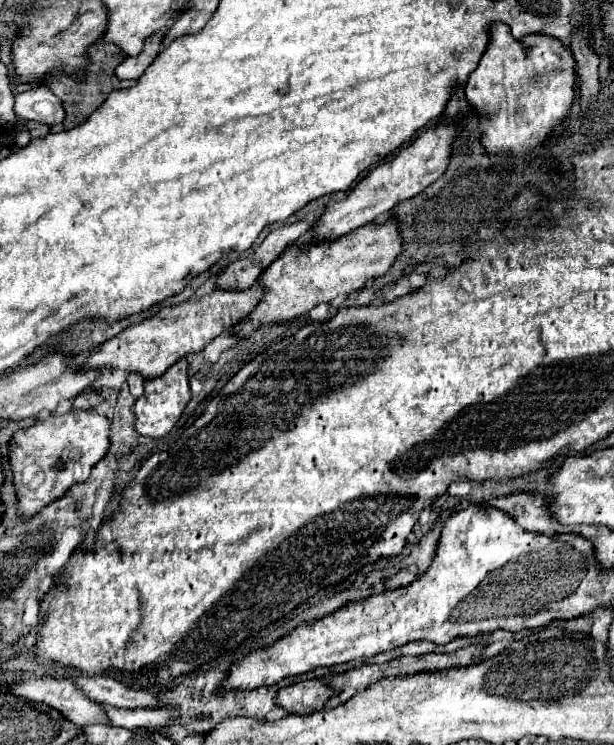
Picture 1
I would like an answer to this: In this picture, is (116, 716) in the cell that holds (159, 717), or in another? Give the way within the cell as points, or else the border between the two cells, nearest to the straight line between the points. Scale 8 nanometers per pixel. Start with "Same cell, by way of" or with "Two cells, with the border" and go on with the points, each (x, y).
Same cell, by way of (137, 719)

